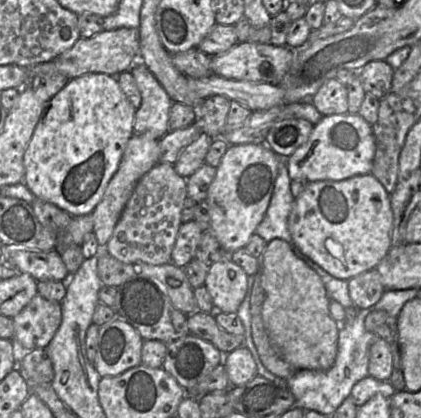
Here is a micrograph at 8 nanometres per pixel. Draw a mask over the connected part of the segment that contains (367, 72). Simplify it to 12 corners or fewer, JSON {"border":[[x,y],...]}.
{"border":[[384,60],[358,71],[366,93],[382,99],[394,69]]}

